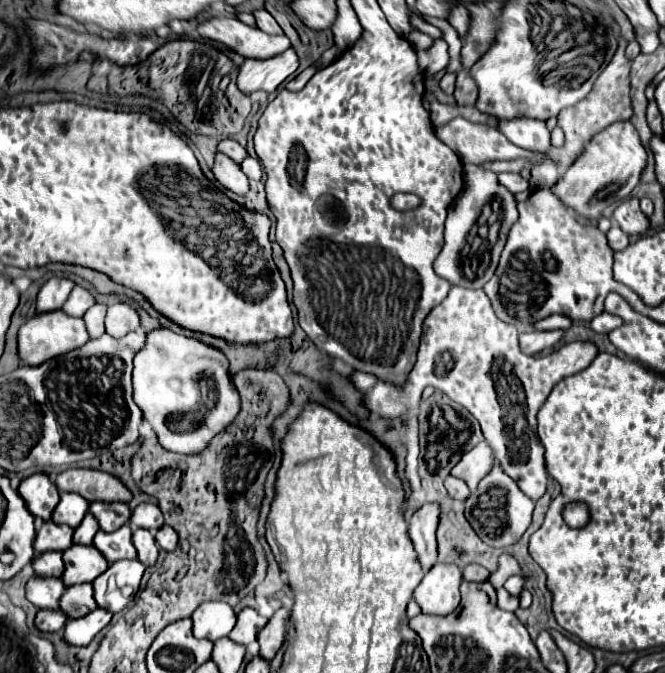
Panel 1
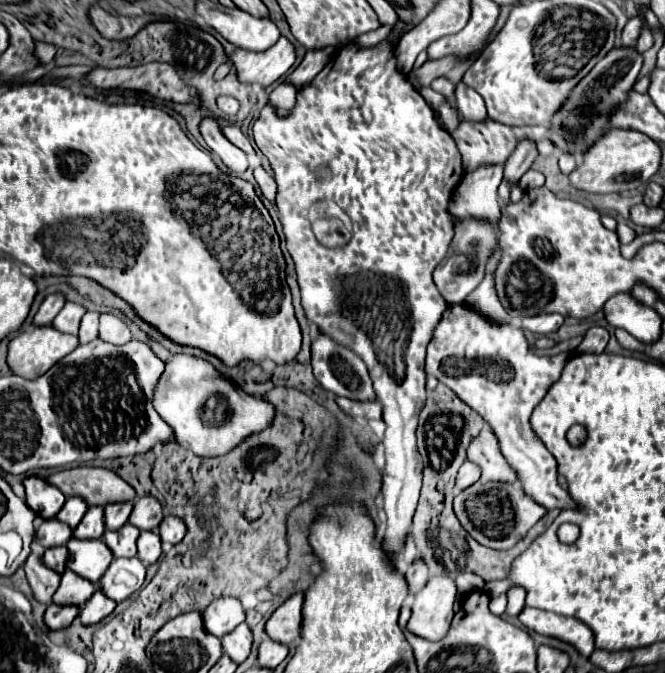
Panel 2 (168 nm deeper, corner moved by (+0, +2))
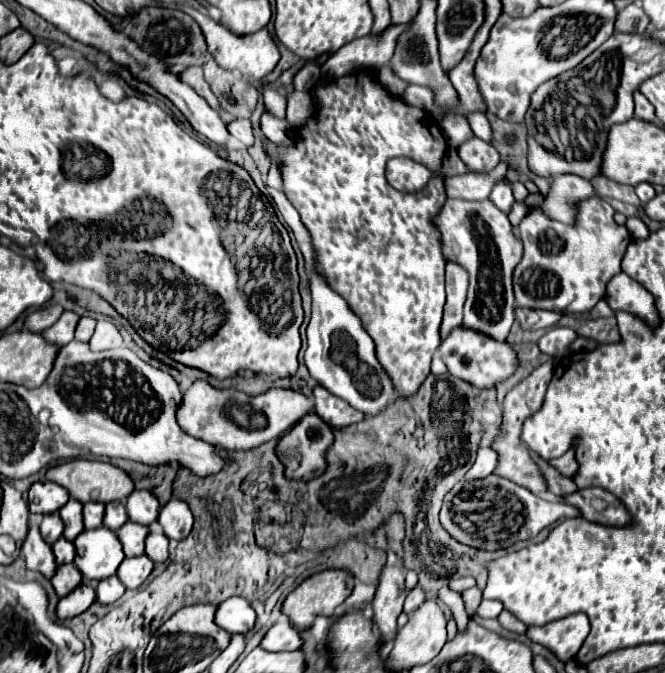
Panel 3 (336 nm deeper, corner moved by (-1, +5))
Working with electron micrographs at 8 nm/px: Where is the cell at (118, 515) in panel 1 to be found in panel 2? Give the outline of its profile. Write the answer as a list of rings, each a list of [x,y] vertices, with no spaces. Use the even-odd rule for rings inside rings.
[[[116,502],[104,506],[104,524],[108,530],[118,530],[122,524],[128,522],[132,512],[132,502]]]

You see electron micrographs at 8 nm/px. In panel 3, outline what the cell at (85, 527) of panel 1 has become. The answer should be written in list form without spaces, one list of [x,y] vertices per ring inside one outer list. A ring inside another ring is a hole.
[[[85,503],[83,505],[83,517],[85,517],[85,529],[95,529],[103,525],[105,505],[103,503]]]

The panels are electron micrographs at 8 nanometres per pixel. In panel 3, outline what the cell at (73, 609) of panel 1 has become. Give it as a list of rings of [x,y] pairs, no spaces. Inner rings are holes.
[[[75,563],[59,565],[55,575],[51,577],[51,583],[53,583],[59,597],[65,597],[67,593],[71,593],[81,581],[83,581],[83,575],[81,575],[81,571],[77,569]]]

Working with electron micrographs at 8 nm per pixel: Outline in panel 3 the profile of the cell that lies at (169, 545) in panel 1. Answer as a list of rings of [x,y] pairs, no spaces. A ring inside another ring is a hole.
[[[171,499],[169,503],[165,503],[161,507],[161,513],[159,513],[159,519],[157,523],[163,527],[165,535],[169,539],[185,539],[189,533],[191,533],[191,525],[193,525],[193,517],[191,517],[191,511],[185,513],[185,503],[183,501],[177,501],[177,499]],[[179,507],[183,509],[179,513]],[[177,509],[177,511],[175,511]]]

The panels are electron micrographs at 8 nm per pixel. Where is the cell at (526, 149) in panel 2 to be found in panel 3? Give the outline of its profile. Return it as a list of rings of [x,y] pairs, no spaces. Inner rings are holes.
[[[497,183],[489,195],[491,203],[495,207],[499,207],[503,213],[509,213],[513,207],[513,193],[511,193],[511,185],[509,183]]]

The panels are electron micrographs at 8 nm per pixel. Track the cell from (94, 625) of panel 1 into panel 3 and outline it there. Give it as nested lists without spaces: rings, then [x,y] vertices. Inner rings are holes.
[[[117,575],[101,579],[95,587],[97,591],[97,601],[107,605],[107,603],[115,603],[123,593],[125,593],[125,585],[121,583],[121,579]]]

